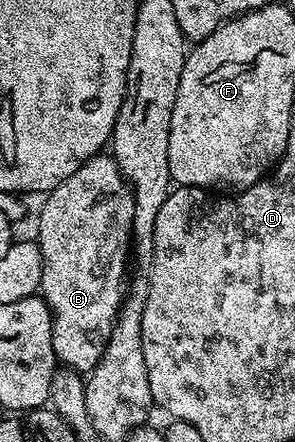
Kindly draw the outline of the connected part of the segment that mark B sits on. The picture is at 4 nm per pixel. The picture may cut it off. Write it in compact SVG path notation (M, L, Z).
M102 152L71 172L71 176L67 176L67 180L63 180L63 184L59 184L57 189L50 190L44 202L45 207L37 218L35 241L41 247L43 256L39 294L53 314L52 348L64 367L87 374L93 370L106 348L127 286L125 262L127 266L131 258L135 212L133 190L117 167L117 161L108 153Z

